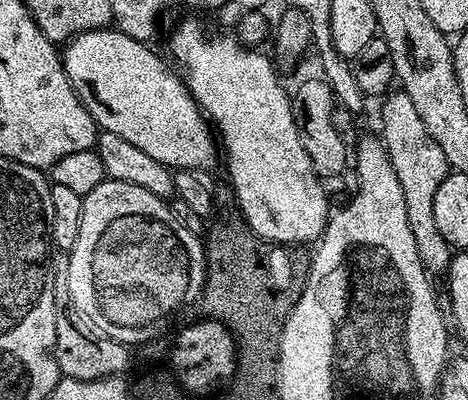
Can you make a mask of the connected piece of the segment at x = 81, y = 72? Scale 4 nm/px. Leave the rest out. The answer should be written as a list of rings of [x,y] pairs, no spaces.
[[[115,27],[99,28],[78,34],[69,40],[62,52],[64,69],[78,94],[78,98],[86,106],[88,113],[94,118],[97,129],[119,134],[126,142],[138,146],[150,158],[158,158],[158,162],[168,165],[173,170],[191,168],[205,170],[218,160],[218,140],[214,128],[196,104],[196,100],[188,92],[187,83],[180,80],[168,69],[169,61],[151,52],[149,45],[143,40],[130,38]]]

